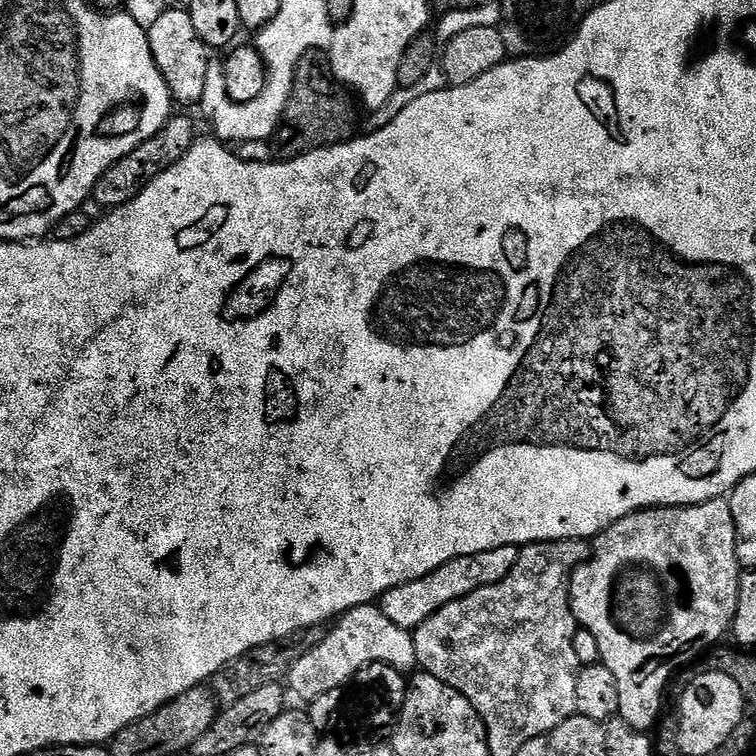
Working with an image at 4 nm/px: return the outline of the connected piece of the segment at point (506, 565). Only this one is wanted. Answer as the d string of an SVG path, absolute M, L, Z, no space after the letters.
M498 546L494 550L482 550L470 554L466 558L454 558L454 562L446 562L446 566L438 566L438 570L428 572L422 578L414 578L414 582L406 582L402 586L394 586L384 593L378 606L394 626L402 626L415 630L426 618L430 618L442 606L450 606L458 598L466 598L466 594L474 594L474 590L482 590L482 586L494 586L494 582L502 582L510 570L514 570L514 562L518 562L520 548L514 546Z

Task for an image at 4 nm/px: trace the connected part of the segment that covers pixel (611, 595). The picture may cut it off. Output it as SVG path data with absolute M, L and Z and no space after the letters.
M724 498L707 500L701 504L641 508L638 512L631 512L629 516L623 516L621 520L614 522L605 532L601 532L599 536L595 537L592 544L592 556L586 563L578 565L572 571L572 578L568 585L568 598L572 602L572 612L576 615L577 625L590 630L590 634L594 634L600 651L600 663L608 667L610 674L614 674L614 679L618 681L618 706L620 707L618 716L628 727L643 733L647 733L648 728L654 727L656 719L660 716L660 699L664 696L664 687L671 682L672 675L683 664L690 663L695 656L702 655L701 657L703 657L709 649L723 641L720 639L724 635L726 637L729 635L732 619L736 616L738 606L741 571L736 553L736 527L734 526L732 505Z

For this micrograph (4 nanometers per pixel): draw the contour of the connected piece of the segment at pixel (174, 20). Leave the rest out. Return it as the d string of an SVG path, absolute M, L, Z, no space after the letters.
M170 6L154 26L147 28L150 54L154 54L154 62L170 90L173 101L177 105L199 105L202 94L206 94L206 70L210 59L208 45L198 38L198 30L194 30L194 22L190 14L183 8Z

